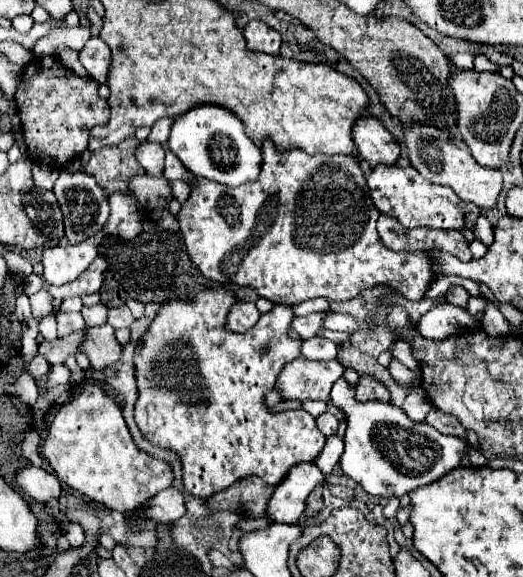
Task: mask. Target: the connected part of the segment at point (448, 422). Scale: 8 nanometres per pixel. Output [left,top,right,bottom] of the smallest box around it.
[426,409,468,441]

